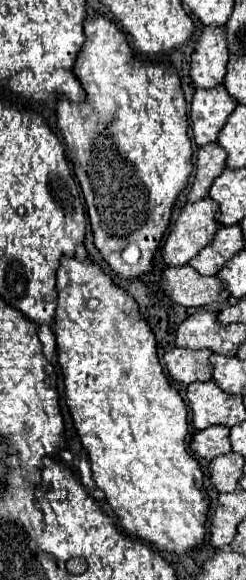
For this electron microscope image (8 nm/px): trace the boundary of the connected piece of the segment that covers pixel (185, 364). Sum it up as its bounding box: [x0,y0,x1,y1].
[164,347,212,385]

